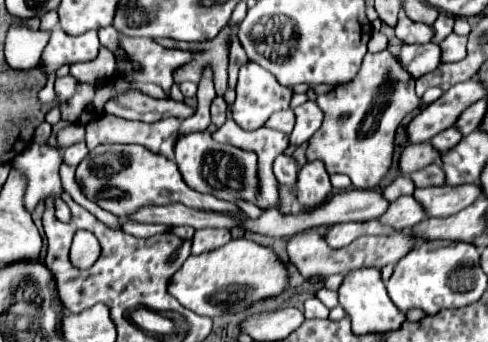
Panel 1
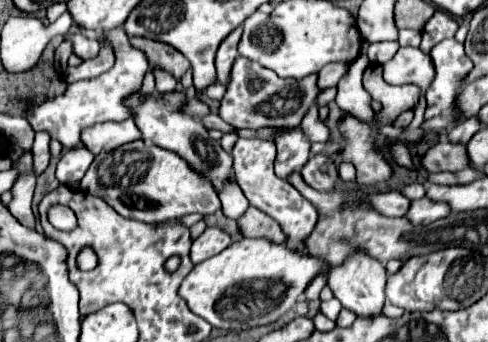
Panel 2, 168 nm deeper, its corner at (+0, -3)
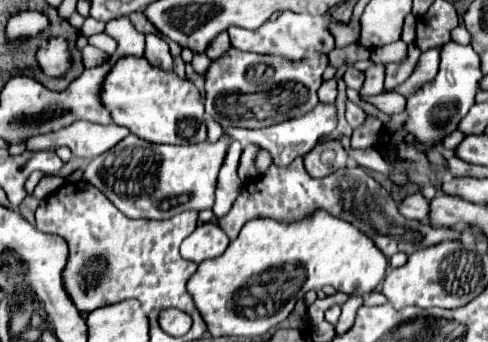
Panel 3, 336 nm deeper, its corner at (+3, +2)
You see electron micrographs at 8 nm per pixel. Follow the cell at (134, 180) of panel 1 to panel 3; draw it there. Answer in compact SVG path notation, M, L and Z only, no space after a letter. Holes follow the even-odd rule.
M127 135L111 151L89 161L83 179L109 197L131 219L171 219L181 211L203 211L215 203L217 173L227 153L229 139L199 145L155 145Z

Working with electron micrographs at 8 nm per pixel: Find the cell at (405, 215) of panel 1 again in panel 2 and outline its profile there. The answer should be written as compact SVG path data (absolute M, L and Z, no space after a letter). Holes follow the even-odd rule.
M422 198L422 200L414 200L410 206L410 212L406 212L406 218L412 224L432 224L436 220L442 220L446 216L450 216L450 206L444 202L434 202L430 198Z

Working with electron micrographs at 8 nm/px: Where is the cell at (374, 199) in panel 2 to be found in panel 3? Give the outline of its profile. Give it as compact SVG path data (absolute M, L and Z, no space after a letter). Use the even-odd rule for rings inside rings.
M421 193L407 195L399 205L399 213L403 213L407 219L427 221L427 211L429 211L429 201Z

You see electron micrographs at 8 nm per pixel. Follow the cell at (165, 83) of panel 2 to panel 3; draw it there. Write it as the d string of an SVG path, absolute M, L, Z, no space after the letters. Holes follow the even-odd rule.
M147 35L145 45L145 57L153 67L163 67L165 71L173 71L173 57L169 53L169 47L163 37L159 35Z

